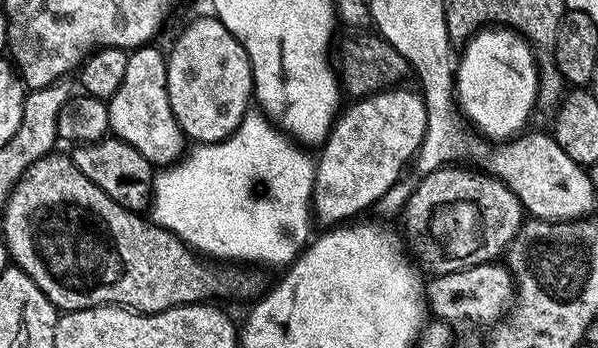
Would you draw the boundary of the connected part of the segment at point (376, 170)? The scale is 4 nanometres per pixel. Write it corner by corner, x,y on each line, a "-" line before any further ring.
389,86
382,88
381,91
374,92
370,95
364,95
361,99
355,99
350,102
350,105
343,107
341,111
337,113
336,119
330,126
330,133
326,135
324,143
321,145
320,151
317,153
316,163
314,165
314,194
312,197
312,212
322,226
337,226
343,222
351,221
361,208
370,208
377,202
381,196
386,196
390,192
390,187
397,182
402,176
402,171
406,168
406,163
410,159
419,155
422,147
422,139
426,133
426,102
422,99
421,91
415,90
413,87
404,88
405,86

